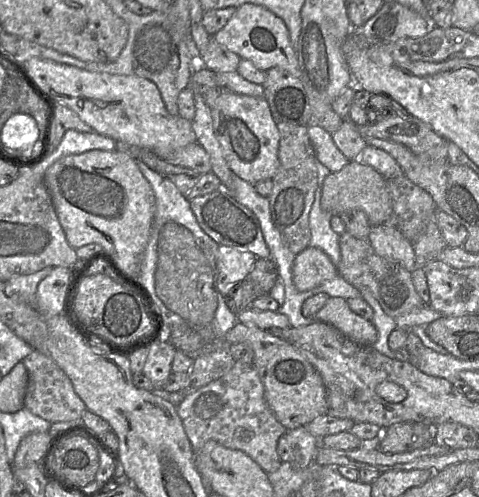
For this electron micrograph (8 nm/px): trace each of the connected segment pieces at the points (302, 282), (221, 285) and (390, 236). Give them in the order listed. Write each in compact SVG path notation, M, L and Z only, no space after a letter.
M308 247L296 255L292 266L293 284L300 292L312 290L338 274L330 257L315 247Z
M219 246L216 252L217 291L225 296L235 285L248 278L256 259L251 252Z
M386 224L372 226L369 240L381 257L411 272L418 266L412 243L396 228Z

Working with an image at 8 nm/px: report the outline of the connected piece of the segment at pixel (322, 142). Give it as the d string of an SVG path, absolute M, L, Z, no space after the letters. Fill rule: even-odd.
M309 125L308 135L318 159L330 172L338 172L350 160L338 149L332 139L332 133L319 125Z

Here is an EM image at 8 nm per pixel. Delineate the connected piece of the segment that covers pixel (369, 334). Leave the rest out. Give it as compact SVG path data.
M330 297L317 312L315 320L334 326L360 345L373 346L378 338L373 322L353 312L347 300L341 297Z

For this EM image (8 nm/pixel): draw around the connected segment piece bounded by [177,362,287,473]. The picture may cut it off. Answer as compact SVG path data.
M235 362L223 377L186 395L177 406L177 412L194 452L213 440L226 448L244 452L266 473L273 473L281 466L277 445L287 430L269 408L263 383L253 364Z

